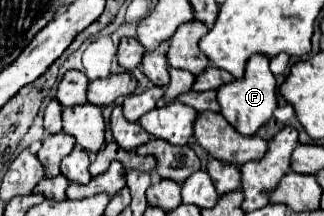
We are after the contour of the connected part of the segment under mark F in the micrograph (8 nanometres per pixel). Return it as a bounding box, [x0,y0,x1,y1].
[217,55,279,135]

